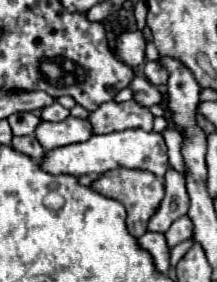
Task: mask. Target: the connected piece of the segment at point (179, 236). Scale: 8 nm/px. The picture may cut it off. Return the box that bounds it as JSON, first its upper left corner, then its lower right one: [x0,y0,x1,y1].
[166,217,192,249]

